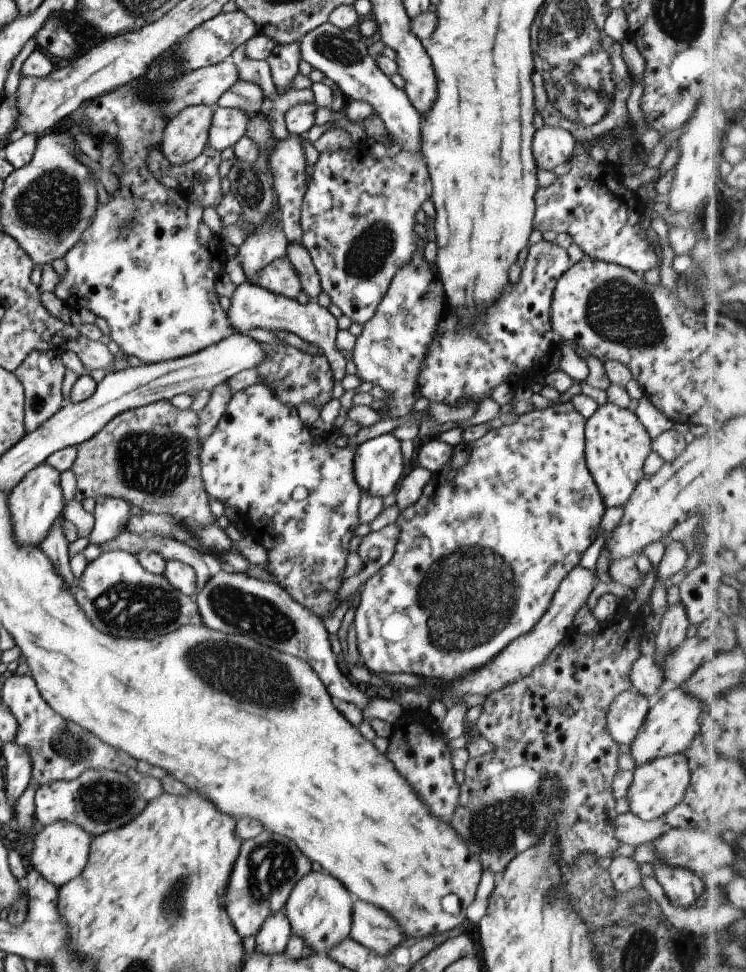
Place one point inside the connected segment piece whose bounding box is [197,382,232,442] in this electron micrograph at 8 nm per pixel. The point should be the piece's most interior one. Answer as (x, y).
(208, 417)

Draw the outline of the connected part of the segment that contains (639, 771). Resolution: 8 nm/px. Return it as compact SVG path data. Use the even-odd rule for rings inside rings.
M683 753L655 758L655 760L650 760L645 764L641 764L641 766L635 767L625 796L629 812L642 821L663 817L670 808L673 808L673 805L679 803L683 798L689 780L690 772Z

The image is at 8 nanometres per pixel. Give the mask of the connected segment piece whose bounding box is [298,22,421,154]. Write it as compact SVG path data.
M327 22L306 32L298 42L301 60L336 84L346 101L366 102L382 120L386 132L400 150L421 154L420 114L411 106L403 89L396 89L389 77L379 72L379 67L367 54L368 41L363 40L357 30L341 30Z

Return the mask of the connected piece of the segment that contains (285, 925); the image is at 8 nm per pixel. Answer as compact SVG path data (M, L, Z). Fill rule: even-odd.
M283 910L266 916L265 922L254 936L254 949L261 954L279 954L284 952L291 935L289 922Z

